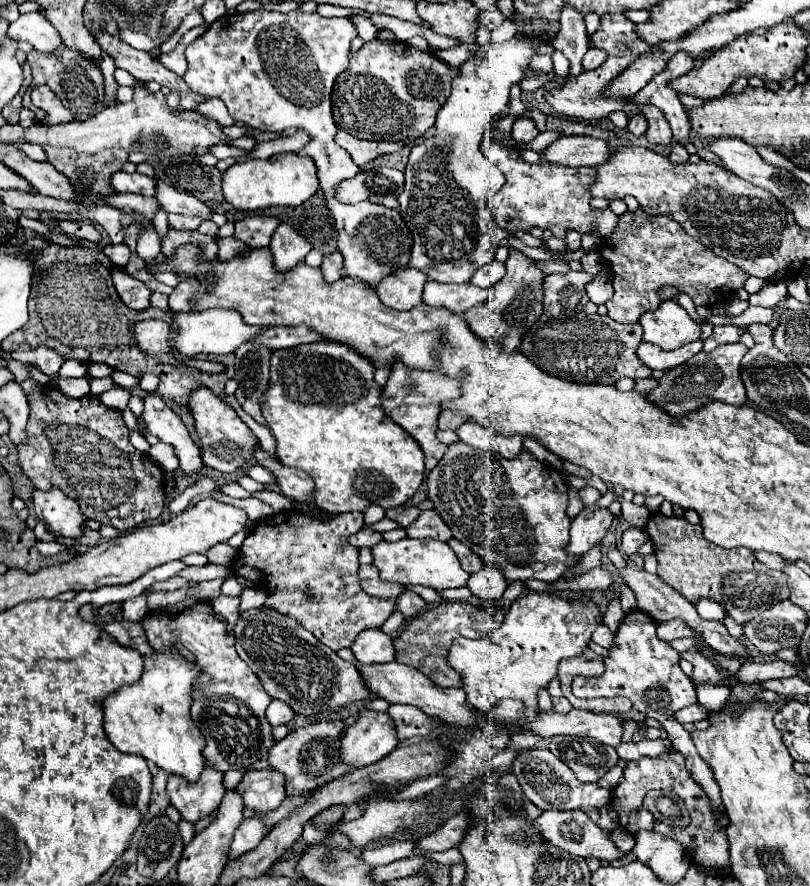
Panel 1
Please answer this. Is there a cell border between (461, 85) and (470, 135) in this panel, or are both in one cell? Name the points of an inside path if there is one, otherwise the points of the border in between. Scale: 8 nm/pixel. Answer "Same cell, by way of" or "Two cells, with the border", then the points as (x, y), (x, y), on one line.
Same cell, by way of (471, 83), (473, 98)

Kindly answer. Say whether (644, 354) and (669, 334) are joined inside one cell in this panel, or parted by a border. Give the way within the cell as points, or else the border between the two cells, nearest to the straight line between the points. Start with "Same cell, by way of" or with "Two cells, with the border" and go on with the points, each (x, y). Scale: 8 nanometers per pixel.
Two cells, with the border (643, 341), (660, 346), (662, 350), (672, 351), (700, 339)

